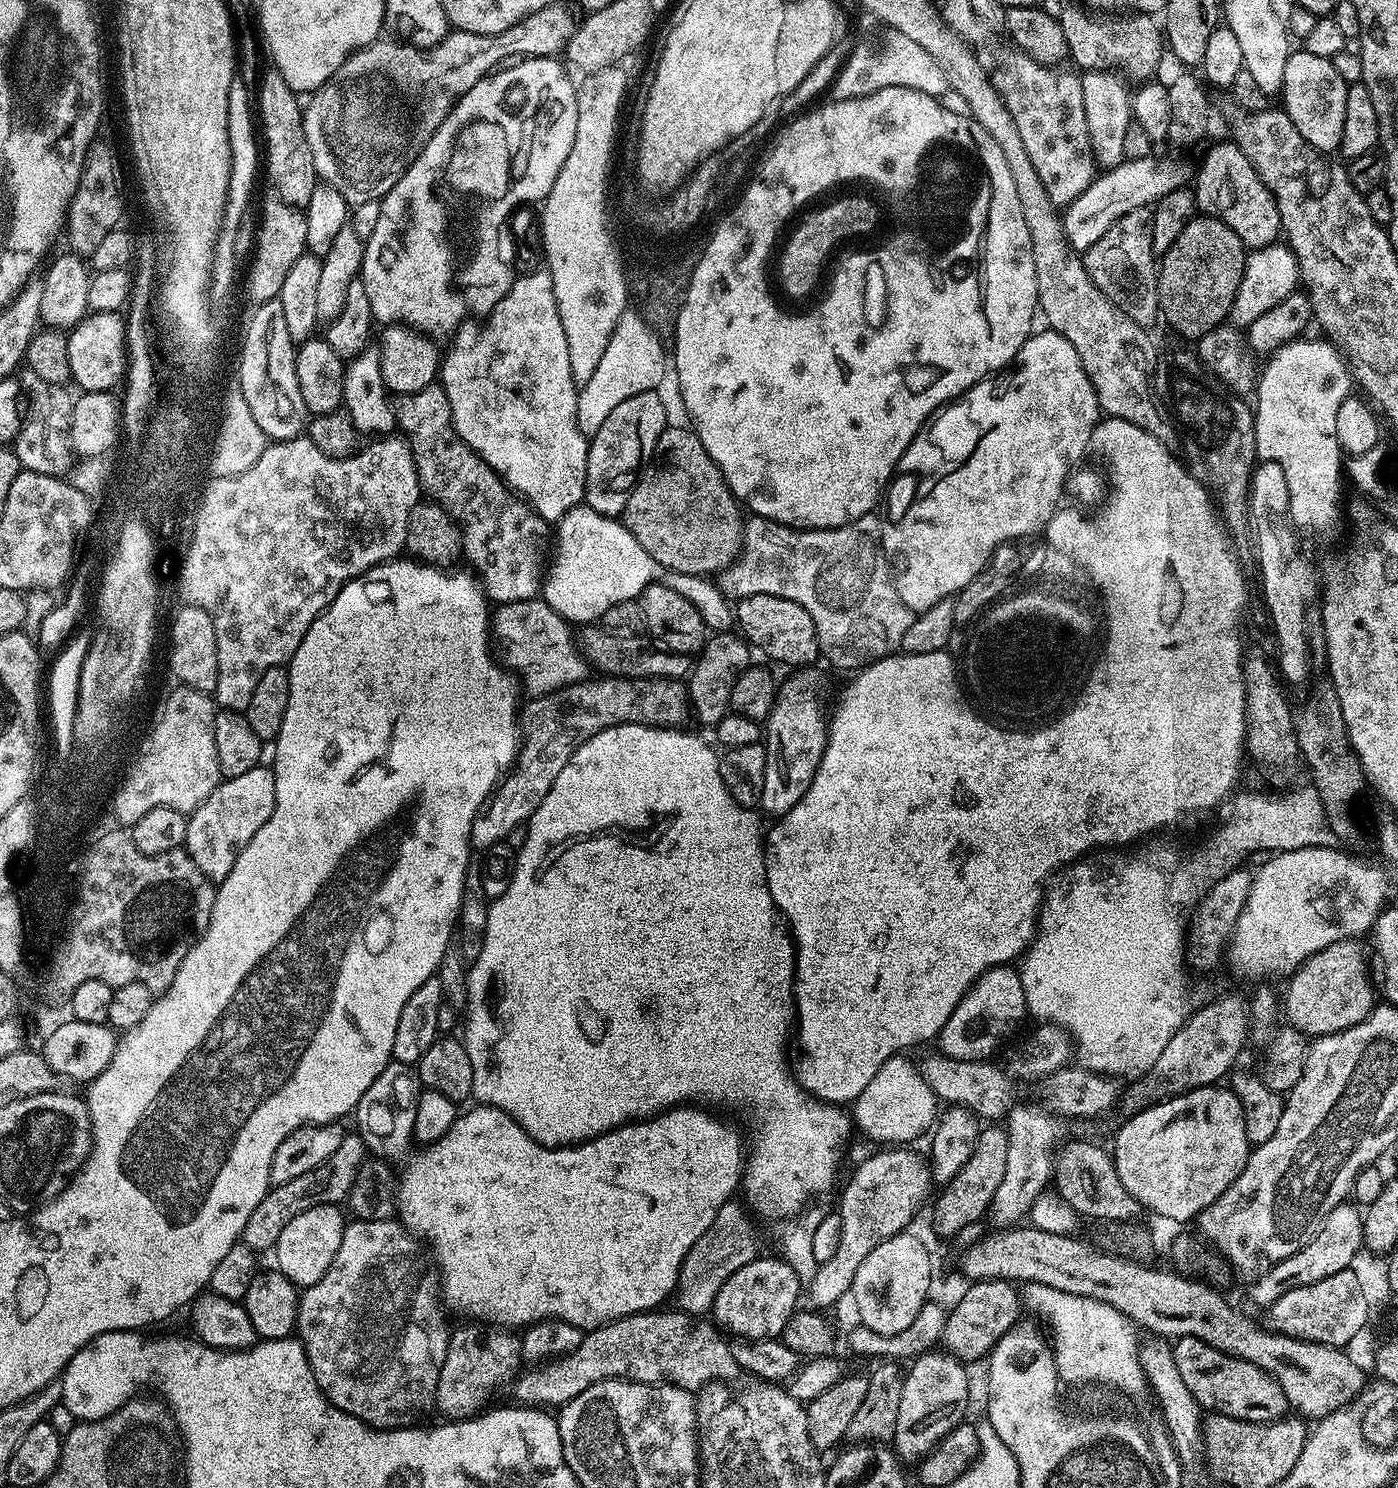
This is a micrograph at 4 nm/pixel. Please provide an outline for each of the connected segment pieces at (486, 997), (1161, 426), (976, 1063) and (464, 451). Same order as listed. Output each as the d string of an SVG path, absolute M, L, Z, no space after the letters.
M615 724L615 725L614 725L614 726L610 726L610 727L609 727L609 728L604 728L604 729L603 729L603 730L601 730L601 732L599 732L599 733L598 733L598 734L594 734L594 738L590 738L590 739L589 739L589 740L588 740L588 741L587 741L587 742L586 742L586 743L584 743L584 744L583 744L583 745L582 745L582 746L578 746L578 747L577 747L577 748L576 748L576 753L574 753L574 754L573 754L573 755L572 755L572 757L571 757L571 758L570 758L570 762L566 762L566 766L562 766L562 770L561 770L561 772L560 772L560 773L558 773L558 778L554 778L554 786L550 786L550 794L546 794L546 798L542 798L542 806L538 806L538 810L534 810L534 814L533 814L533 815L532 815L532 817L530 817L530 819L528 819L528 822L527 822L527 825L526 825L526 827L527 827L527 829L528 829L528 833L527 833L527 834L526 834L526 842L525 842L525 843L524 843L524 844L523 844L523 845L522 845L522 847L520 847L520 849L518 849L518 851L517 851L517 853L516 853L516 869L515 869L515 870L514 870L514 878L513 878L513 879L512 879L512 881L511 881L511 882L510 882L510 890L506 890L506 894L502 894L502 895L501 895L501 896L500 896L500 897L498 897L498 899L496 899L496 900L493 900L493 901L491 901L491 903L489 903L489 905L488 905L488 917L487 917L487 918L486 918L486 930L485 930L485 931L484 931L484 935L483 935L483 937L482 937L482 939L481 939L481 941L480 941L480 943L479 943L479 945L478 945L478 951L480 951L480 953L478 953L478 954L477 954L477 956L476 956L476 961L474 961L474 962L473 962L473 961L471 961L471 964L470 964L470 967L469 967L469 969L468 969L468 1006L467 1006L467 1009L466 1009L466 1015L468 1015L468 1021L466 1021L466 1022L465 1022L465 1024L464 1024L464 1034L462 1034L462 1041L463 1041L463 1044L464 1044L464 1046L465 1046L465 1050L466 1050L466 1052L467 1052L467 1053L468 1053L468 1054L469 1054L469 1058L470 1058L470 1063L471 1063L471 1065L472 1065L472 1066L473 1066L473 1090L472 1090L472 1096L473 1096L473 1097L475 1097L475 1099L477 1099L477 1098L478 1098L478 1099L477 1099L477 1101L479 1101L479 1103L480 1103L480 1104L488 1104L488 1105L490 1105L490 1107L491 1107L491 1108L497 1108L497 1109L498 1109L498 1110L502 1110L502 1111L503 1111L503 1112L505 1112L505 1113L506 1113L506 1114L510 1114L510 1118L514 1118L514 1122L518 1122L518 1126L522 1126L522 1130L526 1130L526 1134L530 1134L530 1138L534 1138L534 1139L535 1139L535 1140L536 1140L536 1141L537 1141L537 1142L539 1142L539 1144L541 1144L541 1145L542 1145L542 1146L546 1146L546 1147L547 1147L547 1148L567 1148L567 1147L569 1147L569 1146L571 1146L571 1145L574 1145L574 1144L582 1144L582 1143L584 1143L584 1141L585 1141L585 1140L593 1140L593 1138L595 1138L595 1136L601 1136L601 1135L602 1135L602 1133L604 1133L604 1132L608 1132L608 1131L610 1131L610 1129L612 1129L612 1128L618 1128L618 1127L620 1127L620 1125L621 1125L621 1124L626 1124L626 1123L629 1123L629 1122L632 1122L632 1121L635 1121L635 1120L636 1120L636 1119L637 1119L637 1118L647 1118L647 1117L649 1117L649 1116L651 1116L651 1115L653 1115L653 1114L655 1114L655 1113L657 1113L657 1112L659 1112L659 1111L661 1111L661 1110L663 1110L663 1109L666 1109L666 1108L674 1108L674 1107L677 1107L677 1106L680 1106L680 1105L683 1105L683 1104L684 1104L684 1103L685 1103L685 1102L704 1102L704 1101L700 1101L700 1100L725 1100L725 1102L726 1102L726 1103L728 1103L728 1104L732 1104L732 1103L734 1103L734 1102L735 1102L735 1100L745 1100L745 1102L746 1102L746 1103L748 1103L748 1104L749 1104L749 1106L750 1106L750 1107L752 1107L752 1112L753 1112L753 1114L754 1114L754 1115L756 1115L756 1141L754 1141L754 1142L753 1142L753 1144L750 1144L750 1153L749 1153L749 1154L748 1154L748 1155L747 1155L747 1158L746 1158L746 1163L745 1163L745 1165L744 1165L744 1175L743 1175L743 1177L742 1177L742 1192L745 1192L745 1194L746 1194L746 1195L748 1195L748 1200L749 1200L749 1202L750 1202L750 1203L752 1203L752 1204L753 1204L753 1206L754 1206L754 1207L756 1207L756 1208L757 1208L757 1210L758 1210L758 1211L760 1211L760 1212L780 1212L780 1216L781 1216L781 1218L782 1218L782 1219L784 1219L784 1220L796 1220L796 1219L798 1219L798 1218L799 1218L799 1216L800 1216L800 1215L802 1215L802 1214L803 1214L803 1212L804 1212L804 1211L806 1211L806 1210L807 1210L807 1208L808 1208L808 1207L810 1207L810 1206L811 1206L811 1204L812 1204L812 1199L814 1199L814 1198L815 1198L815 1196L820 1196L820 1195L822 1195L822 1194L823 1194L823 1192L824 1192L824 1191L826 1191L826 1190L827 1190L827 1188L828 1188L828 1187L830 1187L830 1186L831 1186L831 1184L832 1184L832 1182L833 1182L833 1181L834 1181L834 1180L835 1180L835 1178L836 1178L836 1176L835 1176L835 1174L836 1174L836 1166L837 1166L837 1165L838 1165L838 1164L839 1164L839 1162L840 1162L840 1147L842 1147L842 1146L843 1146L843 1144L844 1144L844 1143L846 1143L846 1142L847 1142L847 1140L848 1140L848 1131L850 1131L850 1130L851 1130L851 1129L852 1129L852 1130L853 1130L853 1128L854 1128L854 1124L853 1124L853 1121L852 1121L852 1120L851 1120L851 1119L850 1119L850 1116L849 1116L849 1113L848 1113L848 1116L847 1116L847 1114L846 1114L846 1113L844 1113L844 1111L845 1111L845 1109L844 1109L844 1108L843 1108L843 1107L840 1107L840 1106L837 1106L837 1105L835 1105L835 1104L825 1104L825 1103L824 1103L824 1102L823 1102L823 1101L821 1101L821 1100L817 1100L817 1099L816 1099L816 1098L815 1098L815 1097L814 1097L814 1096L812 1096L812 1095L810 1095L810 1094L807 1094L807 1093L806 1093L806 1092L804 1092L804 1090L803 1090L803 1089L802 1089L802 1088L801 1088L801 1087L800 1087L800 1084L799 1084L799 1081L798 1081L798 1080L797 1080L797 1079L796 1079L796 1077L795 1077L795 1075L793 1075L793 1073L792 1073L792 1072L791 1072L791 1071L790 1071L790 1056L789 1056L789 1060L788 1060L788 1052L787 1052L787 1048L788 1048L788 1040L789 1040L789 1044L790 1044L790 1033L791 1033L791 1032L792 1032L792 1031L793 1031L793 1028L794 1028L794 977L795 977L795 975L796 975L796 949L795 949L795 947L794 947L794 941L793 941L793 939L792 939L792 937L791 937L791 935L790 935L790 932L789 932L789 929L788 929L788 928L787 928L787 927L786 927L786 924L785 924L785 921L784 921L784 920L783 920L783 919L782 919L782 917L781 917L781 915L780 915L780 913L779 913L779 912L777 912L777 910L776 910L776 903L775 903L775 902L774 902L774 898L773 898L773 897L772 897L772 895L771 895L771 894L770 894L770 886L769 886L769 885L768 885L768 883L767 883L767 882L766 882L766 866L765 866L765 865L764 865L764 845L763 845L763 843L762 843L762 828L761 828L761 832L760 832L760 824L759 824L759 822L758 822L758 821L756 821L756 816L757 816L757 813L756 813L756 812L755 812L755 811L752 811L752 810L749 810L749 809L747 809L747 808L744 808L744 807L743 807L743 806L741 806L741 804L739 804L739 803L738 803L738 802L734 802L734 798L733 798L733 797L732 797L732 795L731 795L731 794L730 794L730 790L726 790L726 782L725 782L725 781L724 781L724 779L723 779L723 778L722 778L722 774L721 774L721 773L720 773L720 762L721 762L721 757L720 757L720 756L719 756L719 755L718 755L718 752L717 752L717 756L716 756L716 752L715 752L715 750L716 750L716 751L717 751L717 749L716 749L716 748L715 748L715 747L713 747L713 745L712 745L712 744L711 744L711 743L709 743L709 744L710 744L710 745L708 745L708 744L707 744L707 742L706 742L706 741L704 741L704 740L703 740L703 738L702 738L702 737L700 737L700 736L691 736L691 734L690 734L690 733L688 733L688 732L680 732L680 731L684 731L684 730L681 730L681 729L680 729L680 728L679 728L679 727L675 727L675 728L655 728L655 727L654 727L654 726L653 726L653 725L652 725L652 724Z
M1041 184L1038 185L1037 190L1038 192L1030 192L1026 196L1026 200L1021 201L1022 218L1026 218L1026 226L1030 230L1032 239L1034 270L1038 278L1036 303L1042 316L1048 319L1047 327L1053 332L1062 334L1062 338L1066 338L1066 342L1070 342L1070 346L1074 346L1074 350L1078 350L1078 358L1094 386L1094 394L1098 398L1101 413L1105 417L1125 420L1146 430L1162 443L1169 446L1175 445L1178 440L1177 429L1174 427L1173 421L1166 415L1165 409L1158 399L1157 389L1154 387L1158 348L1152 345L1147 330L1136 321L1139 319L1135 315L1129 314L1115 300L1109 298L1103 288L1094 286L1092 275L1088 272L1085 261L1067 244L1061 215L1053 208L1053 205L1048 203Z
M943 1054L928 1056L924 1061L919 1061L920 1076L930 1086L936 1095L937 1101L948 1106L967 1108L975 1112L977 1117L984 1122L996 1122L1007 1117L1009 1108L1014 1103L1012 1088L1004 1077L1000 1068L995 1068L988 1060L959 1060Z
M434 382L422 390L397 395L394 407L399 431L412 447L412 457L416 462L421 489L433 501L444 507L462 526L463 555L473 564L471 567L482 579L482 587L489 601L501 605L533 599L541 591L546 561L550 556L549 521L536 515L527 503L497 476L491 466L476 455L470 446L460 441L459 434L452 426L452 411L450 402L446 398L446 390L439 383Z

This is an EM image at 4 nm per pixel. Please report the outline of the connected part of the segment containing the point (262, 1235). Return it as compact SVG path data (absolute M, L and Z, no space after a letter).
M346 1134L342 1138L342 1146L338 1146L338 1150L334 1150L334 1154L330 1154L330 1158L322 1162L322 1166L314 1166L314 1170L309 1170L299 1178L293 1178L291 1182L282 1182L269 1187L262 1202L254 1206L254 1214L250 1214L246 1222L242 1243L250 1246L257 1254L264 1254L267 1248L268 1251L275 1249L278 1234L282 1234L286 1222L290 1222L290 1218L298 1218L302 1210L310 1210L310 1206L319 1204L343 1205L368 1155L368 1148L359 1134Z

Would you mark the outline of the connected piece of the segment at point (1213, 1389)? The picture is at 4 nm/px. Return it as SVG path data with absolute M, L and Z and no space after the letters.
M1181 1336L1172 1344L1174 1362L1178 1362L1178 1374L1182 1374L1182 1382L1186 1382L1186 1390L1194 1394L1194 1398L1200 1403L1201 1409L1215 1410L1221 1416L1233 1416L1239 1420L1249 1420L1263 1424L1269 1420L1279 1420L1289 1411L1286 1394L1282 1394L1282 1386L1266 1370L1246 1362L1242 1358L1234 1358L1214 1350L1206 1342L1202 1342L1193 1336Z

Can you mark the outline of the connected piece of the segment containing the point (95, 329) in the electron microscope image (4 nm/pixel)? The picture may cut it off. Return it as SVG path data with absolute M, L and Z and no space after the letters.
M93 312L84 317L75 328L67 333L71 383L77 384L80 392L112 392L115 384L125 379L125 317L120 312Z

